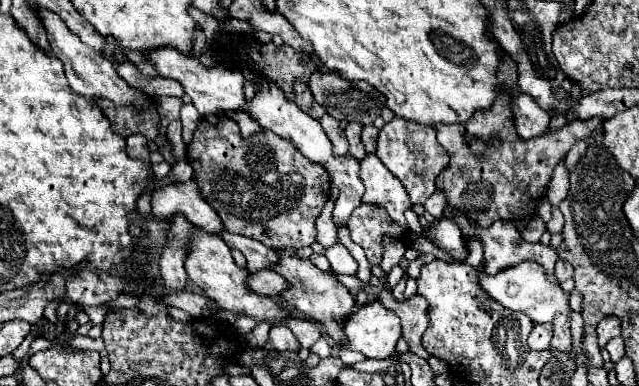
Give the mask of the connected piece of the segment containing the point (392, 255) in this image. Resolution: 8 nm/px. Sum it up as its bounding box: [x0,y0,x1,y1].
[380,236,407,283]

